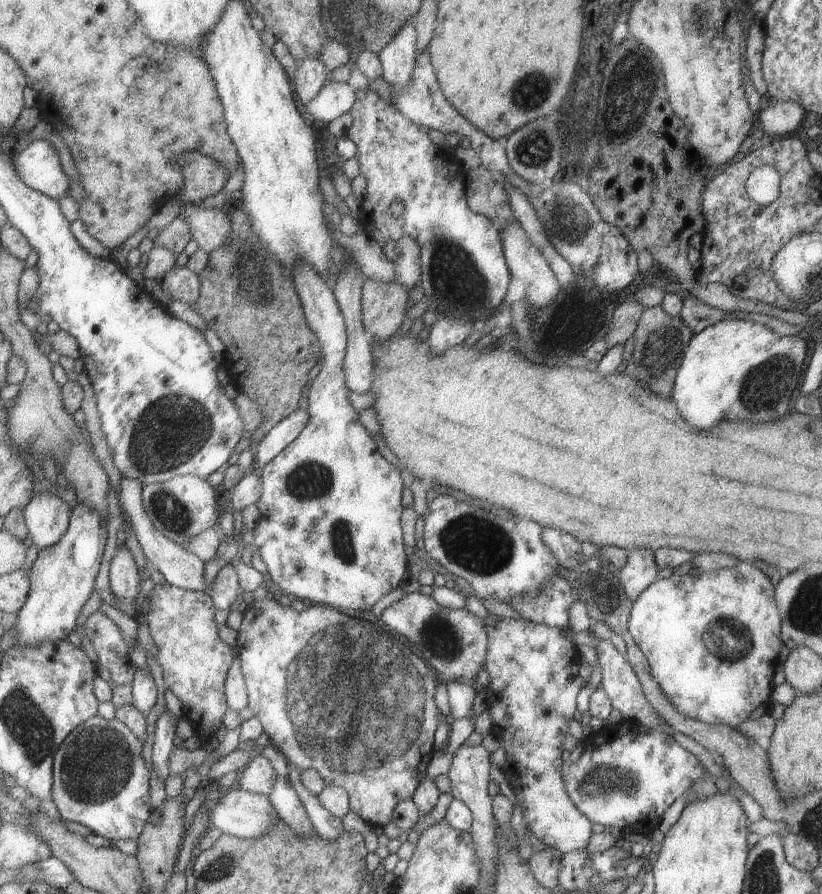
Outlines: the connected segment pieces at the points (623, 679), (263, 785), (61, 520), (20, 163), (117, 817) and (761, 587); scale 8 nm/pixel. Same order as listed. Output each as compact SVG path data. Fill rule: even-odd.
M611 639L600 640L594 647L603 674L603 679L601 680L602 688L606 690L618 718L638 721L640 724L653 729L662 728L662 720L660 720L656 709L650 706L650 701L646 700L639 678L636 676L626 656L616 650Z
M257 755L242 772L239 787L242 790L270 796L277 774L272 762L263 755Z
M35 493L23 512L28 534L39 550L56 544L68 530L71 508L56 494Z
M41 139L16 152L12 165L26 186L54 200L62 200L68 196L70 181L73 181L62 170L62 161L55 147Z
M99 714L72 729L53 755L54 799L61 819L86 826L91 833L114 840L138 840L152 814L150 804L150 770L142 756L143 741L121 720L106 719Z
M740 562L732 568L720 568L700 575L689 573L669 578L658 577L633 601L628 630L646 655L652 676L670 704L684 716L706 724L737 728L760 704L767 703L774 690L774 675L780 663L778 656L784 645L781 616L771 576Z

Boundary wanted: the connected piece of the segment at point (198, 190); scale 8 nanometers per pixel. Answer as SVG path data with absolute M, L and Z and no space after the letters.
M186 152L178 162L184 176L184 188L179 198L184 202L201 201L220 192L230 178L222 164L200 152Z

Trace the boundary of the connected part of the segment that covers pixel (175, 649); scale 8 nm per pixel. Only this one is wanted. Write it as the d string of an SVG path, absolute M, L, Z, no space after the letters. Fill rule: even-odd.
M170 583L155 584L149 592L150 612L146 616L152 640L158 648L156 660L162 666L163 678L166 688L172 690L182 704L183 716L195 729L195 736L201 741L213 738L214 728L220 723L227 711L228 704L225 696L225 682L232 668L232 648L220 639L218 634L219 625L214 620L216 606L214 606L210 593L206 591L194 592L175 587Z

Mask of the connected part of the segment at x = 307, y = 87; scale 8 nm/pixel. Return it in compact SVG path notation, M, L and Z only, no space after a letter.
M304 58L302 62L296 61L296 72L292 78L294 90L298 98L308 104L327 83L330 71L319 58Z

